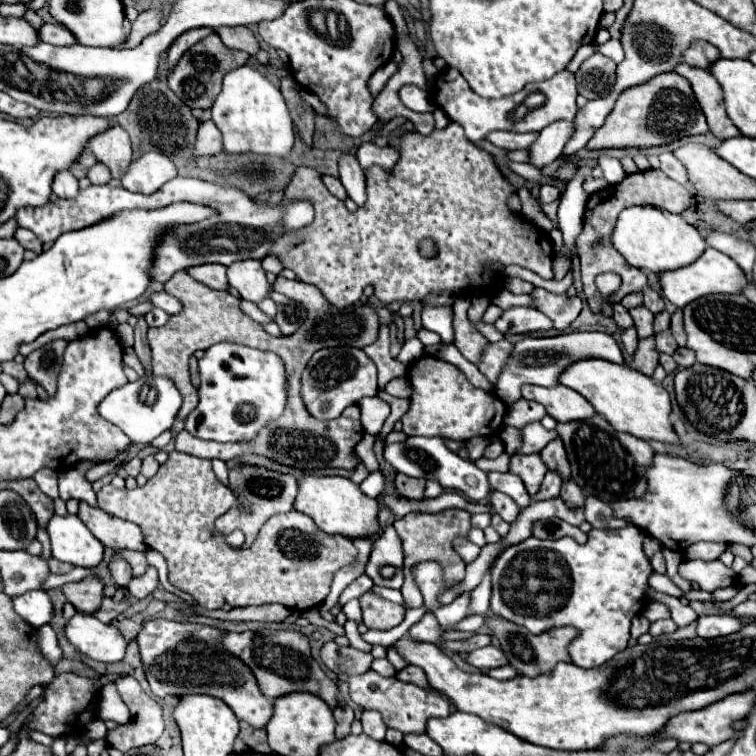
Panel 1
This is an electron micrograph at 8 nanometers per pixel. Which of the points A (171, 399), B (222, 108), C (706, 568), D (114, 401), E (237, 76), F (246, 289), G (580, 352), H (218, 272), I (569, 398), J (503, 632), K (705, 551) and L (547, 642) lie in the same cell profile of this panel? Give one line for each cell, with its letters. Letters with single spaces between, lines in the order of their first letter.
A D
B E
C
F
G
H
I
J L
K

